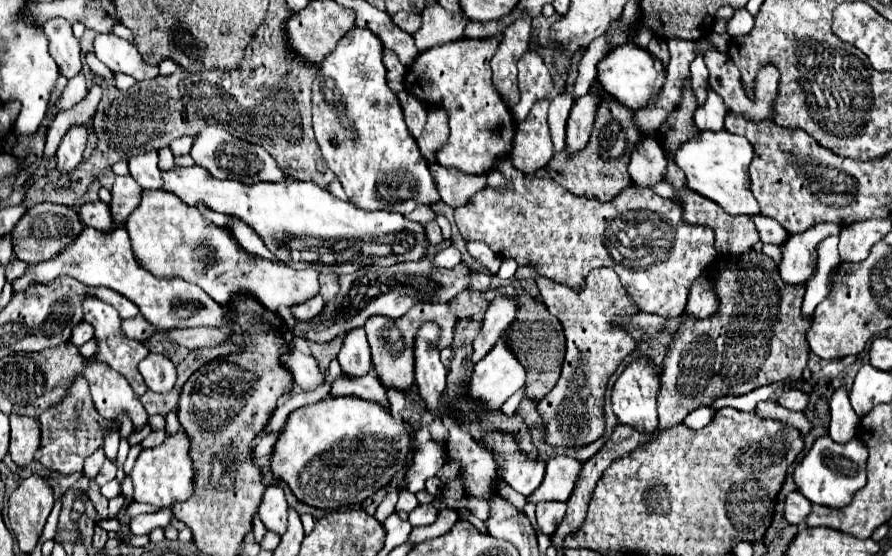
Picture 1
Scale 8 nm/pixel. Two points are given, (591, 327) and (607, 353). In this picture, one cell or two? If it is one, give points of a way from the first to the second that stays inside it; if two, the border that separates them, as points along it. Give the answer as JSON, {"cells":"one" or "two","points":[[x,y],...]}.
{"cells":"one","points":[[601,337],[613,341]]}

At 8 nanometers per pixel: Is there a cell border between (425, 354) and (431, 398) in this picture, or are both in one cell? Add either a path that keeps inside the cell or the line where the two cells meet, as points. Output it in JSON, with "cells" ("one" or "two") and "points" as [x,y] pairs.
{"cells":"one","points":[[429,376]]}

